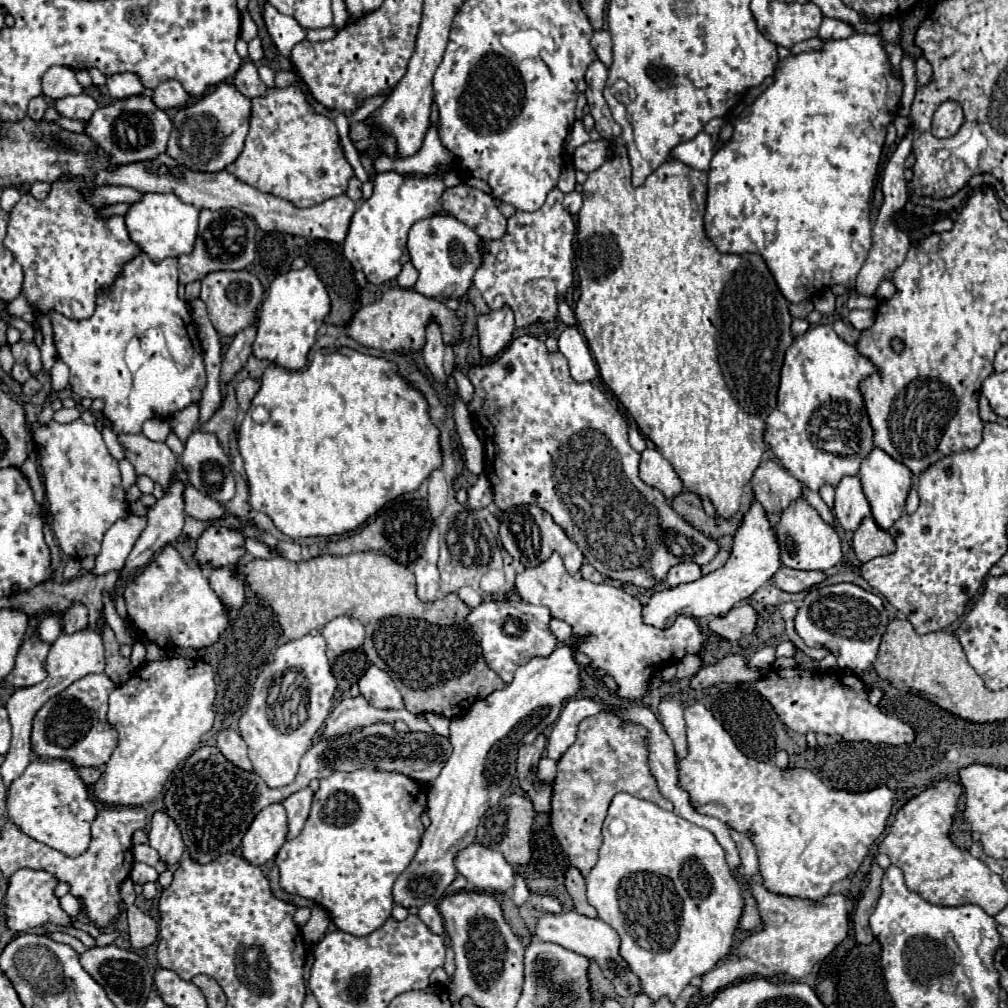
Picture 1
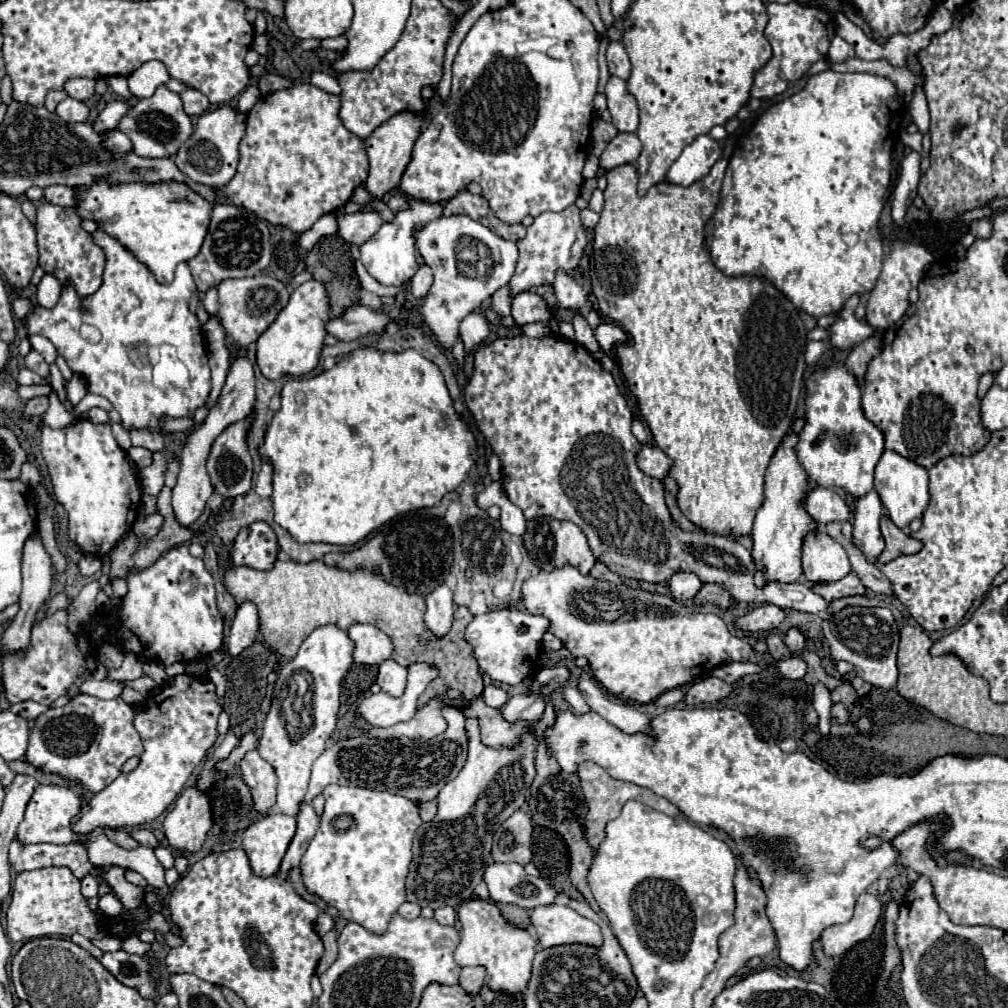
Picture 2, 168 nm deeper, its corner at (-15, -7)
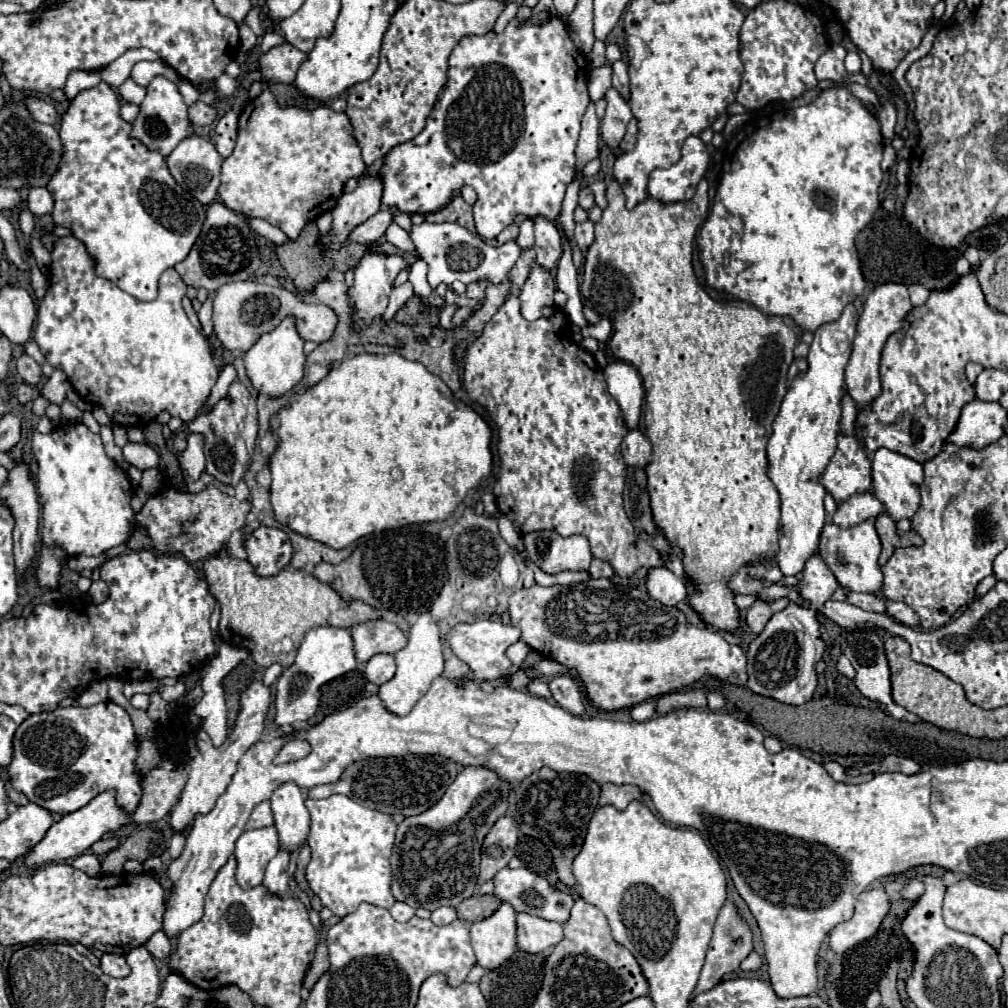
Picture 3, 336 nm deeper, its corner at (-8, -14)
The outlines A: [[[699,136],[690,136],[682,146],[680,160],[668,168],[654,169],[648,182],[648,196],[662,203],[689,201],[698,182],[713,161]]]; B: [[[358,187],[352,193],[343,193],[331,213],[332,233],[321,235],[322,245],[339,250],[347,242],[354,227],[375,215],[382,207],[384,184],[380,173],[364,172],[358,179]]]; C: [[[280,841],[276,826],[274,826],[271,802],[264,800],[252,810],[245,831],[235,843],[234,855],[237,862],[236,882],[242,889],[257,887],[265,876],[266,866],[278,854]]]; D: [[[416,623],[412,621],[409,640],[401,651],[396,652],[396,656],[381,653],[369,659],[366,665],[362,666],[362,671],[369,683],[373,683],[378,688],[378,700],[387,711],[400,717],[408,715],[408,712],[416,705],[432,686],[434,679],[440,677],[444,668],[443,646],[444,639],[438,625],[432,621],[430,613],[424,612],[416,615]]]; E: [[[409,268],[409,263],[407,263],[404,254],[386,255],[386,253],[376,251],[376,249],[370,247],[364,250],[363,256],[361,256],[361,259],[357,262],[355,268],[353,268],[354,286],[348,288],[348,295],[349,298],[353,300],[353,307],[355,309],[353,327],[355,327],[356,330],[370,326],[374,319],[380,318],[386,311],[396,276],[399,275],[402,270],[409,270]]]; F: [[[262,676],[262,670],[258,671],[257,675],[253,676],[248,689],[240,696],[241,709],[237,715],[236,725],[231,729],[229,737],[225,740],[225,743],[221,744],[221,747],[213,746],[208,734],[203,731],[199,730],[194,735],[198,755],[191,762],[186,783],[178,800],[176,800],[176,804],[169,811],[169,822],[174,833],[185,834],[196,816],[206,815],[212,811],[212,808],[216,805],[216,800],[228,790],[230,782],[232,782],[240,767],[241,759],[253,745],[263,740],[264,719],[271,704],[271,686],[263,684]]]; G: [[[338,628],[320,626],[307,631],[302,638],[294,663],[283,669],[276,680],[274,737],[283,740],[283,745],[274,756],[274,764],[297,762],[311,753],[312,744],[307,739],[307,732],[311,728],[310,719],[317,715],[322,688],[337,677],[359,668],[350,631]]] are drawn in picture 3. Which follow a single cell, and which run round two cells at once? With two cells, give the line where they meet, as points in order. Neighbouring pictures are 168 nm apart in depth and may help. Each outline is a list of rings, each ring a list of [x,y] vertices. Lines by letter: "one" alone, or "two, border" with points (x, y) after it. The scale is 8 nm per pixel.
A: one
B: one
C: two, border (273, 824), (259, 828), (245, 830)
D: two, border (395, 656), (394, 664), (396, 668), (394, 674), (379, 687)
E: one
F: one
G: one

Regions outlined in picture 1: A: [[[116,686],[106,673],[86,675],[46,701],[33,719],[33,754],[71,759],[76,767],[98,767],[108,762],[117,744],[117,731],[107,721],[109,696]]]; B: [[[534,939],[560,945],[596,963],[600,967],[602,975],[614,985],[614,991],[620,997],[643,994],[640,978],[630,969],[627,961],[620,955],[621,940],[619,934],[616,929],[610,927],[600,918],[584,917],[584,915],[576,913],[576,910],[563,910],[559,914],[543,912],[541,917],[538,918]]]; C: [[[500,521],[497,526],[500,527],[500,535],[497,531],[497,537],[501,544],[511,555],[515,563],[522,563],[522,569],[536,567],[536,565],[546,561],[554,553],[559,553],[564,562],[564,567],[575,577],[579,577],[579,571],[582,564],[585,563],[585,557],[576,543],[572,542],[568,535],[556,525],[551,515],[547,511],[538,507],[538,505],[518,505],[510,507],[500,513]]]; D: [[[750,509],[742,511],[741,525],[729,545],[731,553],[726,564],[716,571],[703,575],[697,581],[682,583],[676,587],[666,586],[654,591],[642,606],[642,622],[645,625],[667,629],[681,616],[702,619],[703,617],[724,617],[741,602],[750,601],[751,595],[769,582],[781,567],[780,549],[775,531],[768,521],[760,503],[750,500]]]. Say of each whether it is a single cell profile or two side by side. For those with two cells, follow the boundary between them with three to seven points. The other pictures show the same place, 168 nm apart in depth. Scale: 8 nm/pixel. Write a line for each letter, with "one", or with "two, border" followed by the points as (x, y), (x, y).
A: one
B: one
C: one
D: one

